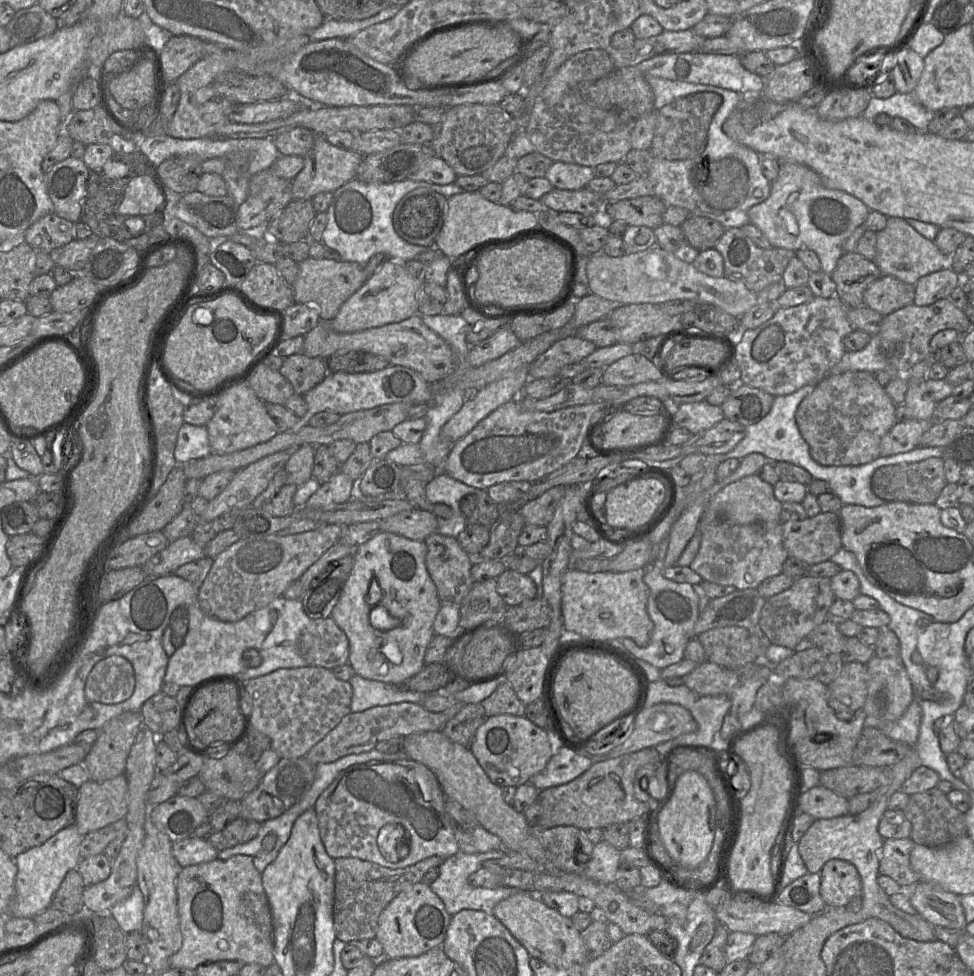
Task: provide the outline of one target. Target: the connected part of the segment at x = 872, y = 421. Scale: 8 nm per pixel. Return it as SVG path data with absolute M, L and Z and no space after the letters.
M847 371L828 374L799 404L795 420L798 429L809 446L811 457L824 466L857 466L867 464L880 456L883 437L897 423L897 405L868 371Z

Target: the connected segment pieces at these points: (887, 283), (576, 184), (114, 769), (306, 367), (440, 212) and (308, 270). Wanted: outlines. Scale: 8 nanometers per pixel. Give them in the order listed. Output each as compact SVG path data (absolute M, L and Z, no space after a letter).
M882 275L864 292L865 306L886 316L904 306L914 304L915 285L893 276Z
M553 162L545 177L554 188L580 190L595 177L593 168L574 163Z
M140 711L123 712L109 720L82 762L89 779L103 782L124 774L131 747L142 727Z
M299 353L284 357L279 372L291 383L295 394L304 395L324 380L329 369L326 359Z
M416 188L396 205L393 227L406 242L423 247L435 246L447 213L447 198L429 188Z
M308 257L299 262L298 267L298 277L292 285L295 303L314 305L322 320L332 320L343 303L367 280L364 266L355 262Z

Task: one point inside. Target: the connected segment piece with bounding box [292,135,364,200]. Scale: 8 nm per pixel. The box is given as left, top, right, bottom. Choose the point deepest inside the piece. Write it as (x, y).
(326, 168)

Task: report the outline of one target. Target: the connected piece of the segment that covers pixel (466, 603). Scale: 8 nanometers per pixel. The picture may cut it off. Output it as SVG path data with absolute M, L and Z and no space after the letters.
M496 578L474 582L459 605L459 628L504 624L507 608L497 592Z

